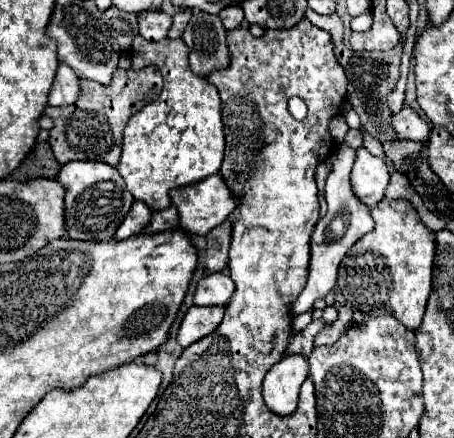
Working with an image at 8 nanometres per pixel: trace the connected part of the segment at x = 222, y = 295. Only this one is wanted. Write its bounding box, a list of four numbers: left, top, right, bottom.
[194,272,234,306]

